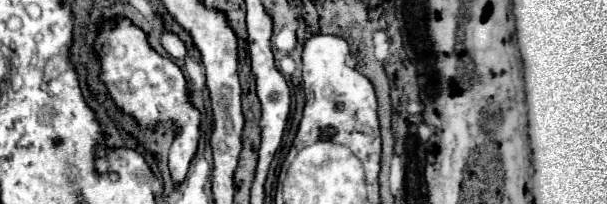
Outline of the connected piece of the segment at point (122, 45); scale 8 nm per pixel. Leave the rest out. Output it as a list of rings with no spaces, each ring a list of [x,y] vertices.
[[[115,19],[111,27],[103,29],[99,35],[95,49],[101,55],[103,75],[101,79],[107,83],[109,95],[119,105],[121,111],[135,117],[141,129],[151,129],[157,121],[175,121],[179,133],[173,141],[171,155],[169,155],[169,169],[175,183],[181,183],[185,179],[185,173],[189,169],[189,163],[197,151],[199,143],[199,111],[189,105],[189,93],[185,87],[185,77],[181,69],[171,61],[157,55],[149,43],[145,33],[131,25],[129,19]]]

